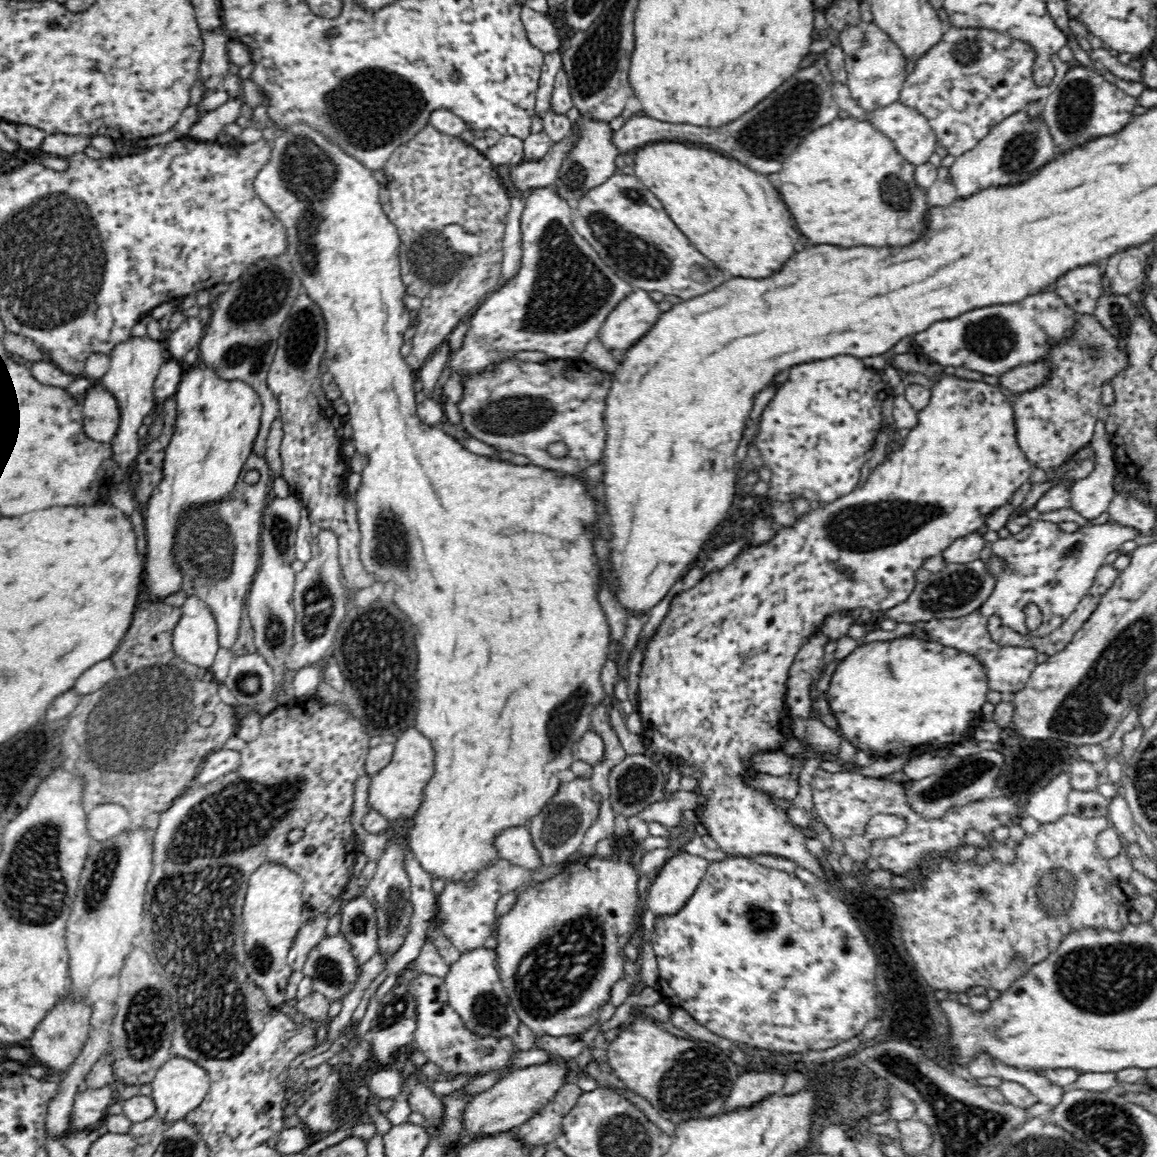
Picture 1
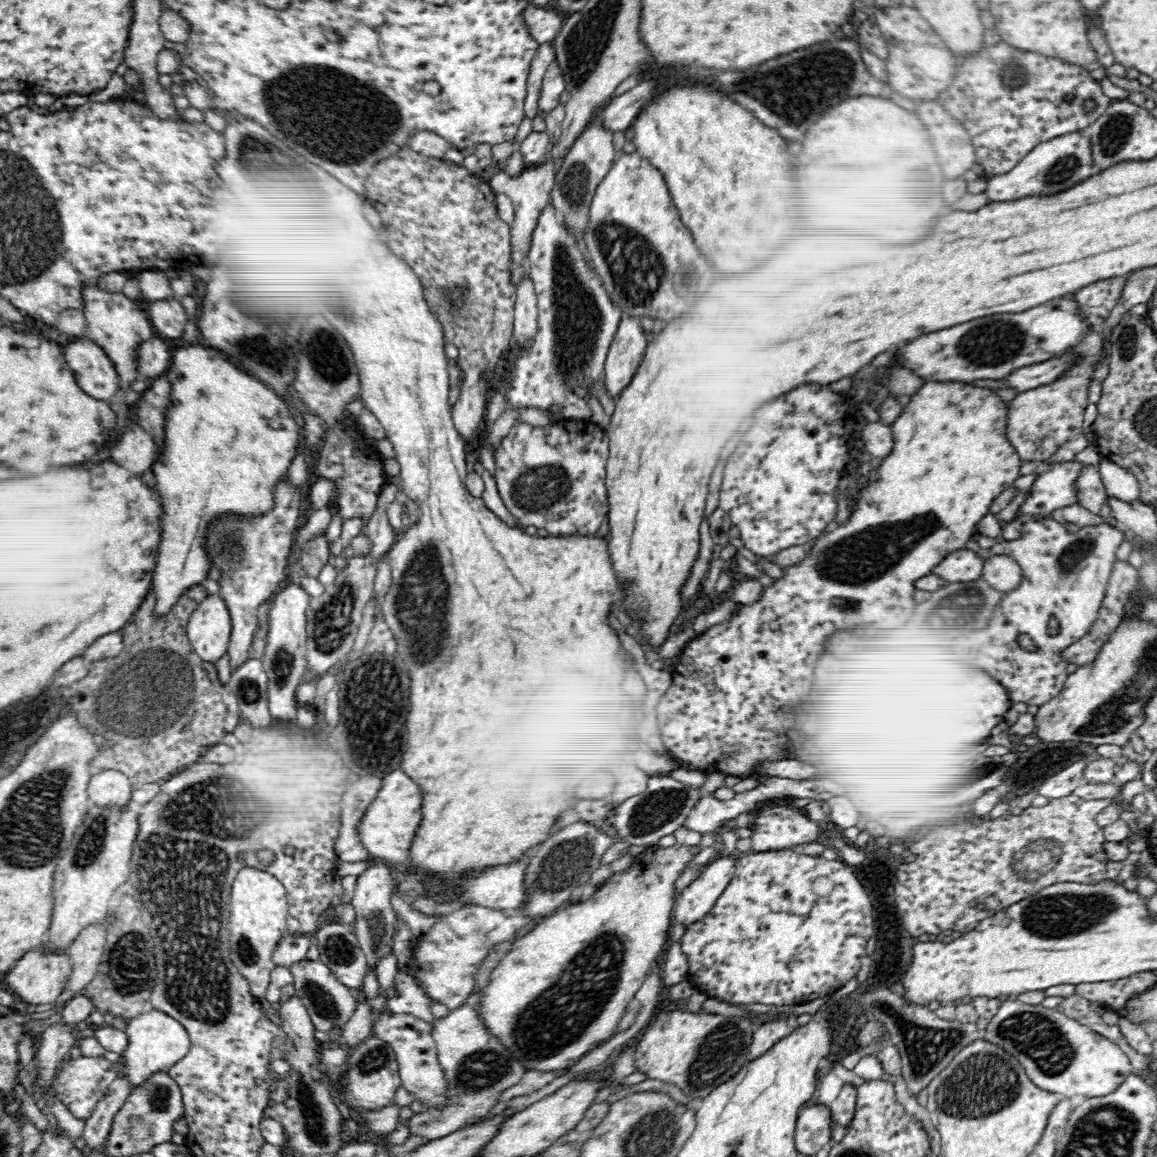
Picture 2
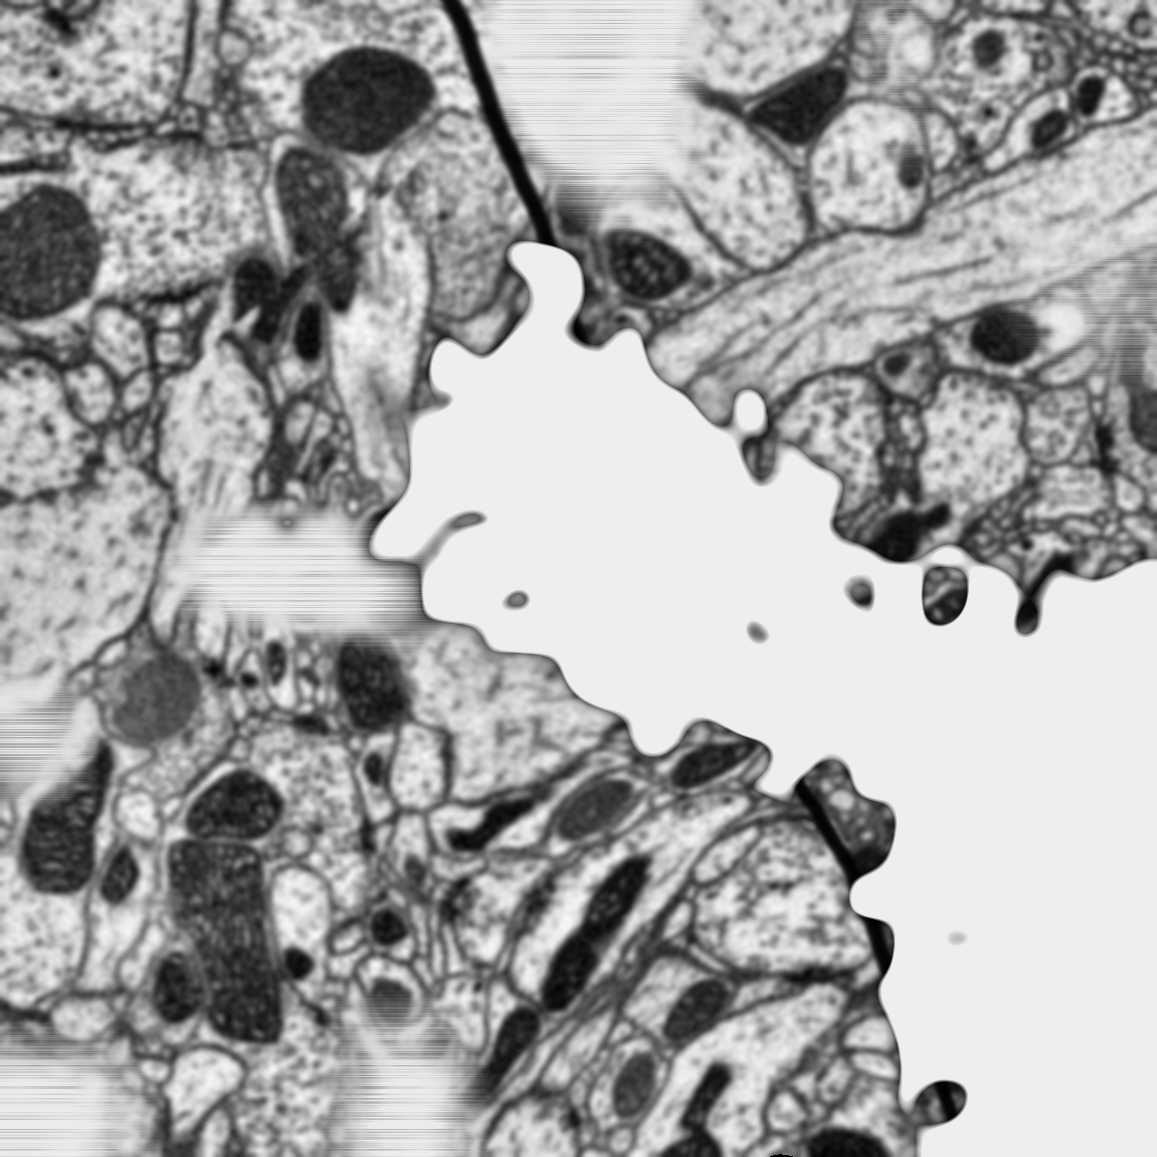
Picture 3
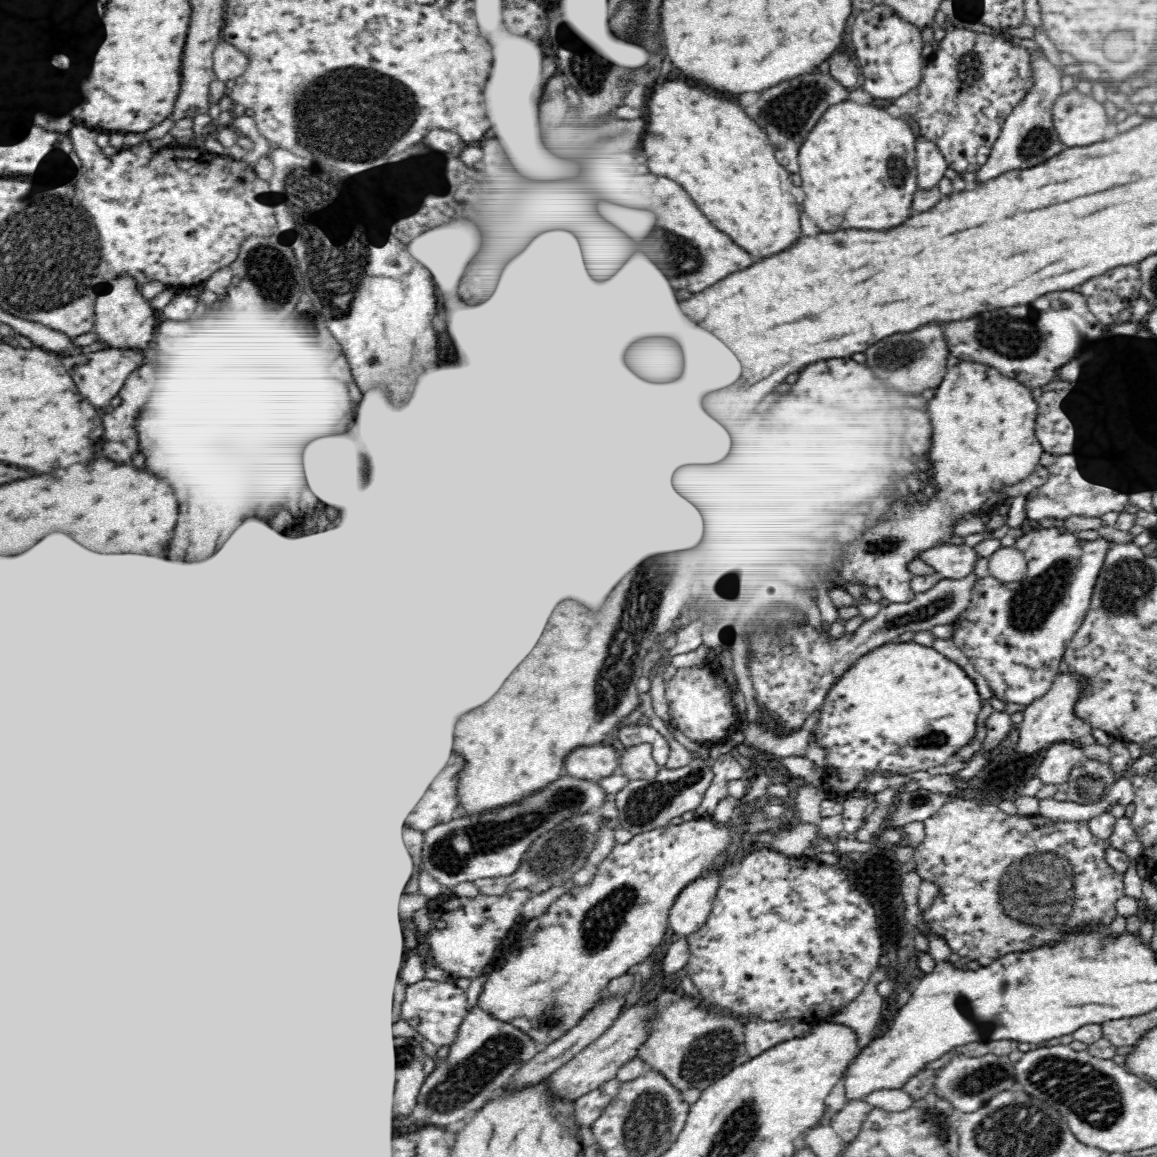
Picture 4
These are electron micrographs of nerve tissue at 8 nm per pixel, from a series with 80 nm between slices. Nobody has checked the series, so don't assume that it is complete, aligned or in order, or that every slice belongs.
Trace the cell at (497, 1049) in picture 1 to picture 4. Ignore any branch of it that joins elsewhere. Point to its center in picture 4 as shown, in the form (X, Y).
(437, 1009)

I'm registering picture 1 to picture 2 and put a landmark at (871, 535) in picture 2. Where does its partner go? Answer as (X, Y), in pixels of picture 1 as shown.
(892, 509)

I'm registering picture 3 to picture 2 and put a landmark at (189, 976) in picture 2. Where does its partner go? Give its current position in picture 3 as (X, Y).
(237, 994)

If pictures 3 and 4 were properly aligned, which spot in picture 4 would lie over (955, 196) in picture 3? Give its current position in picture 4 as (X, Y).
(942, 205)

